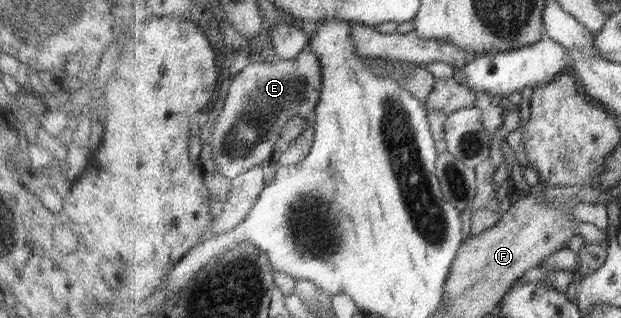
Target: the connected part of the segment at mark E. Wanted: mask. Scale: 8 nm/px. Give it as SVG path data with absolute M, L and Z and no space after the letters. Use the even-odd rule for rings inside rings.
M307 48L296 59L280 60L275 58L271 62L250 63L232 81L227 91L227 98L224 99L222 111L217 119L210 123L212 127L212 153L214 162L220 169L220 174L233 181L239 175L248 170L256 168L264 161L272 159L274 145L282 137L280 129L288 122L292 122L298 116L310 118L313 116L317 103L320 101L323 84L323 69L320 65L320 58Z

